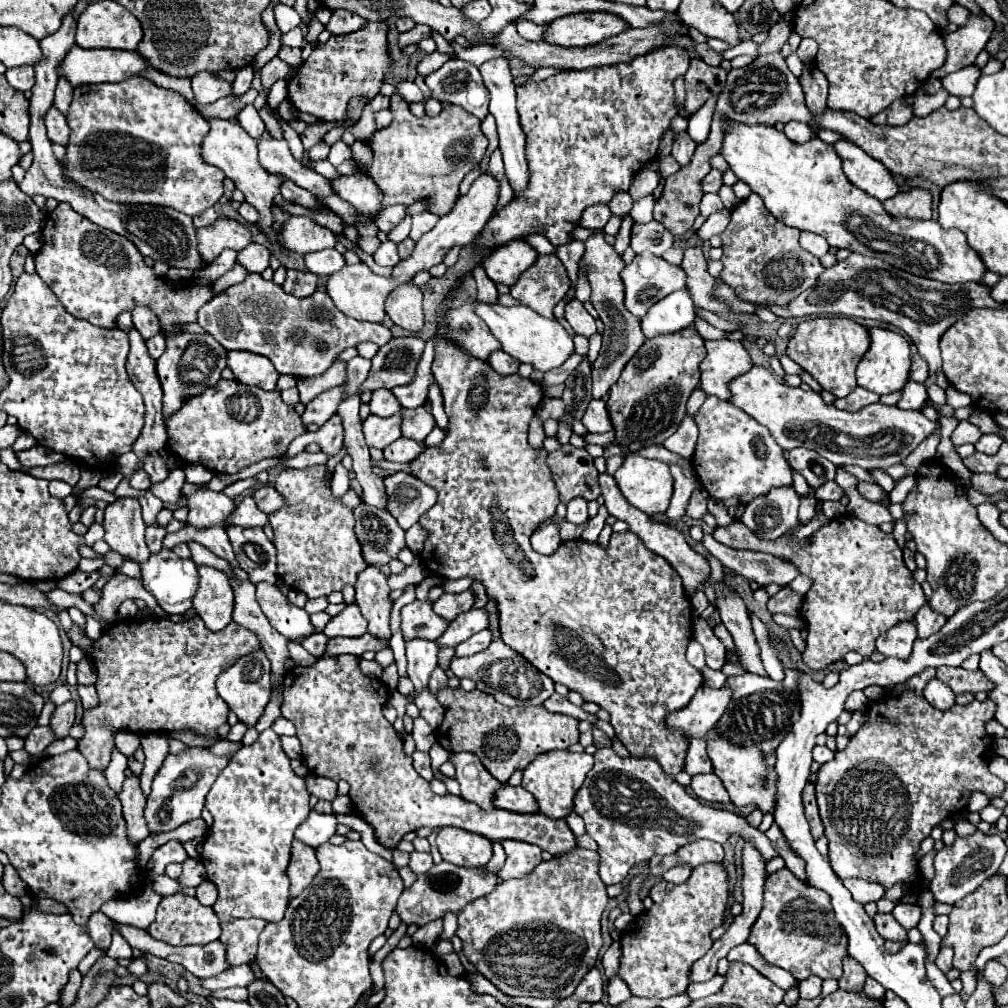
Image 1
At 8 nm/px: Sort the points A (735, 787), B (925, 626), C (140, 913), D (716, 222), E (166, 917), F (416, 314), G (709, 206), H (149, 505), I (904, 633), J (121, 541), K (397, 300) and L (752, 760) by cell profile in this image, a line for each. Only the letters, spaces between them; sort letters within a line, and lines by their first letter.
A L
B
C
D
E
F K
G
H
I
J

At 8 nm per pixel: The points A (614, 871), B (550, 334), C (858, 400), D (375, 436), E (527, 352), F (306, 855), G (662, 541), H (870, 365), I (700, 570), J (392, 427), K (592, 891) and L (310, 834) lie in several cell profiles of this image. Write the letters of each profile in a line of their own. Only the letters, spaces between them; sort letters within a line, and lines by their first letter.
A
B E
C
D J
F
G I
H
K
L

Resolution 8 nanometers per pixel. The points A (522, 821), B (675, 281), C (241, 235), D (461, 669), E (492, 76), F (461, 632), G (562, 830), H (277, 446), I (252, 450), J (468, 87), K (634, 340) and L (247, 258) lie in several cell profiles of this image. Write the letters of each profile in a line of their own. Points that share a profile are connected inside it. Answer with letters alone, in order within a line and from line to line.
A G
B
C
D
E
F
H I
J
K
L

